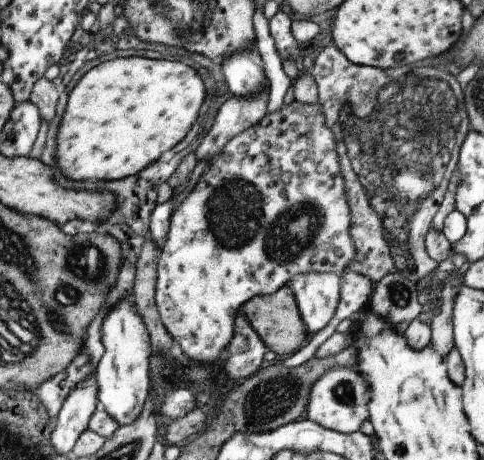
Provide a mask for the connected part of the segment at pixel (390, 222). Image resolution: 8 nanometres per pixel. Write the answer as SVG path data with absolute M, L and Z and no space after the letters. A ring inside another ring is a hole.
M329 41L323 43L323 50L313 56L313 65L310 73L317 88L317 103L323 108L326 124L335 135L335 149L339 152L339 169L343 178L344 192L350 209L349 233L355 246L354 258L349 261L346 267L351 271L366 275L374 284L385 274L404 272L405 277L410 281L418 281L428 276L437 266L425 251L423 241L424 235L431 226L432 217L439 209L439 202L447 188L452 171L457 166L457 154L462 141L468 132L468 118L464 106L462 92L458 82L436 68L424 68L424 66L399 65L395 69L379 69L368 65L355 65L351 63L339 50Z

